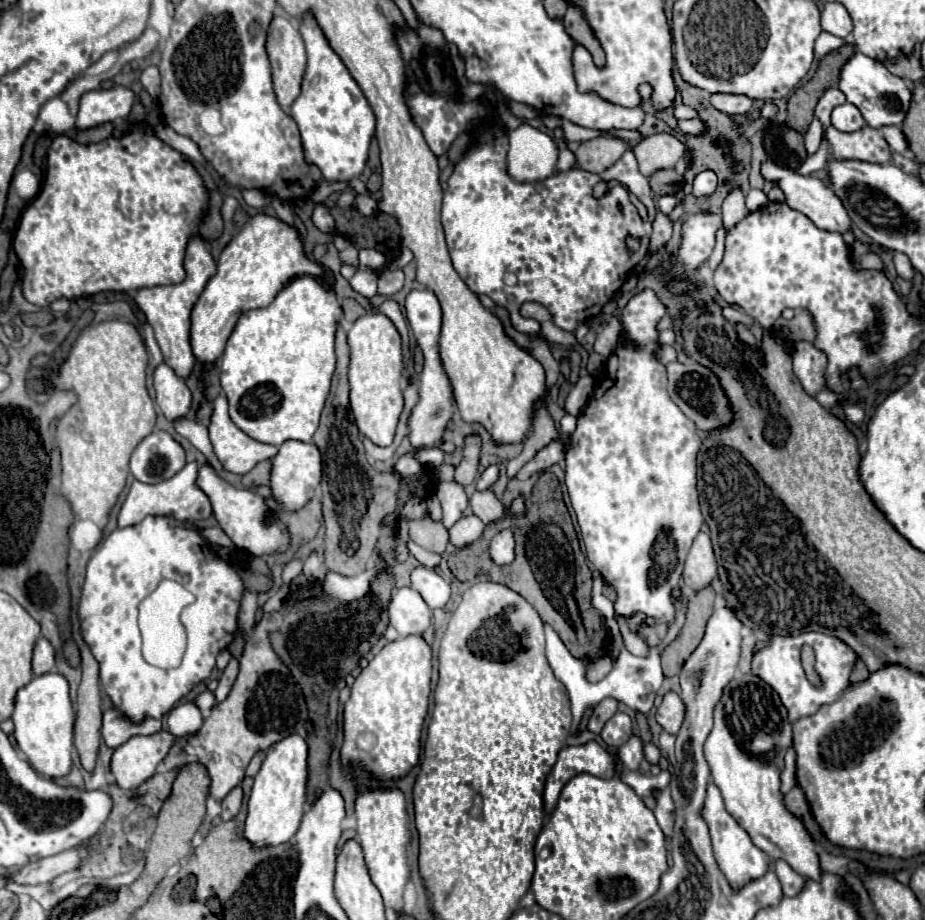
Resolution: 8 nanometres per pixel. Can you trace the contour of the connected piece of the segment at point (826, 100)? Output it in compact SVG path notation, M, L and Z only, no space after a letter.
M837 87L827 89L825 95L823 95L823 97L819 99L819 103L817 103L817 109L815 109L817 119L827 127L827 125L829 125L829 115L831 115L831 111L833 111L837 105L843 105L845 101L847 101L847 99L845 99L843 91L839 91Z

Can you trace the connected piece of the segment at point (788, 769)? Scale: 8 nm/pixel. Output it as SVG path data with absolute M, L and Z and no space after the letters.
M789 747L789 749L787 749L787 755L785 755L785 769L783 769L783 773L781 773L781 793L783 793L783 795L795 785L795 761L797 761L795 749Z

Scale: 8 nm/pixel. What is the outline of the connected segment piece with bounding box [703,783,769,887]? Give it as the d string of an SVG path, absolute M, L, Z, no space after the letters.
M713 783L707 787L703 817L705 817L707 825L709 825L715 859L717 859L721 871L727 875L727 879L729 879L729 883L733 887L741 887L743 883L749 883L751 879L757 879L757 877L761 877L761 875L767 873L767 869L769 869L769 857L761 849L757 849L753 845L753 841L747 835L747 831L727 813L725 803L723 803L723 797L721 797L719 789Z

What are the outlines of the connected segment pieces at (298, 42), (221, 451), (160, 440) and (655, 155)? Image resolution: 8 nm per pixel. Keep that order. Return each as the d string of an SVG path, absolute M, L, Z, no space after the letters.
M275 15L271 19L271 25L267 29L267 57L271 63L271 73L273 73L273 89L275 89L275 97L277 103L283 107L285 113L289 113L289 105L297 99L299 91L301 91L301 77L305 71L305 47L303 47L303 39L297 27L293 27L293 23L281 15Z
M219 393L213 401L209 439L225 471L239 473L239 475L249 473L257 463L265 459L273 459L277 455L275 445L267 445L251 439L229 419L227 399L223 393Z
M155 429L131 455L131 473L141 483L161 483L185 467L185 451L167 431Z
M655 133L651 137L643 137L631 150L635 151L639 171L645 177L659 169L683 163L685 155L685 145L669 133Z

